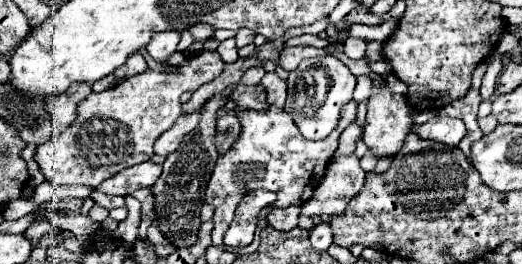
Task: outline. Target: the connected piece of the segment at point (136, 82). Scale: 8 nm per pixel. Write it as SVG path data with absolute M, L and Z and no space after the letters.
M202 49L200 53L188 57L178 73L170 73L170 71L144 71L140 75L134 75L130 79L120 81L116 87L102 91L102 93L92 93L88 95L80 107L78 107L78 117L74 121L74 125L60 133L54 135L50 141L46 141L44 145L38 147L34 161L40 165L44 177L50 183L58 183L58 185L86 185L86 187L98 187L104 179L116 175L118 171L144 163L152 157L152 145L154 141L168 131L174 121L180 117L180 95L184 91L196 91L202 83L212 81L214 77L218 77L224 69L224 61L220 59L218 51L206 51Z

